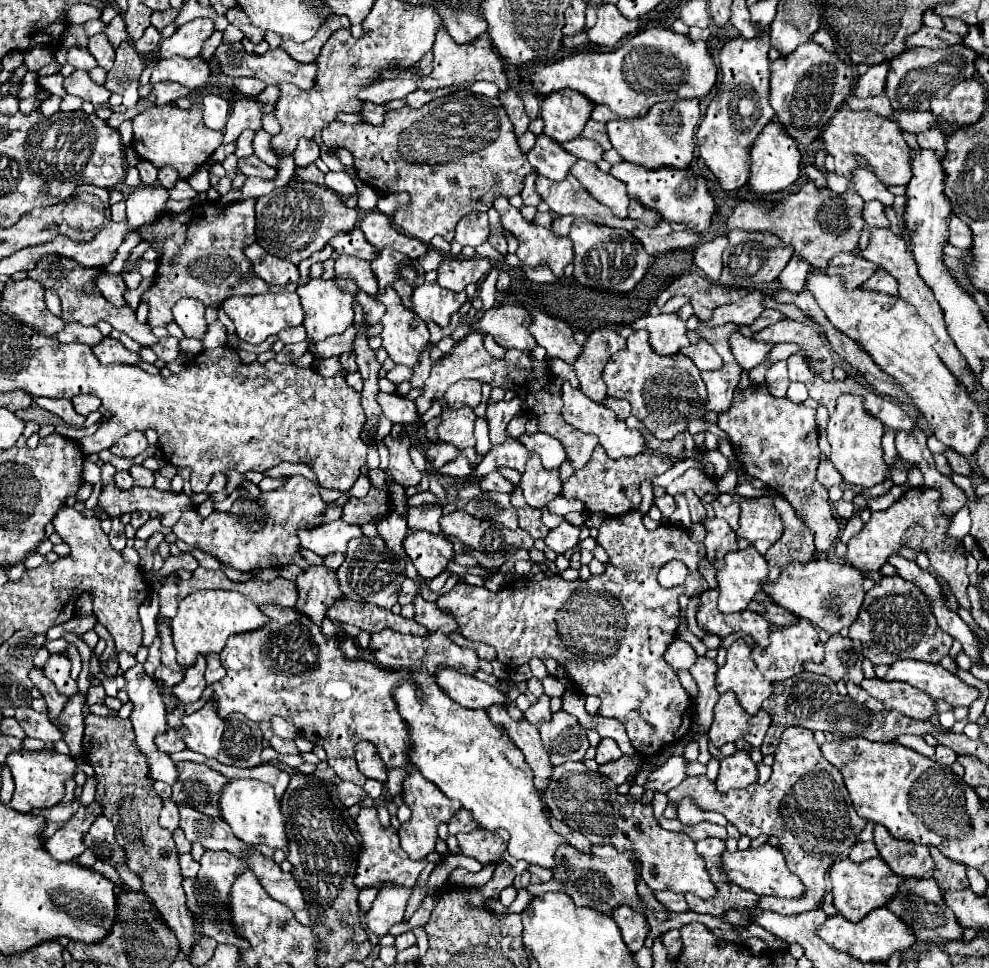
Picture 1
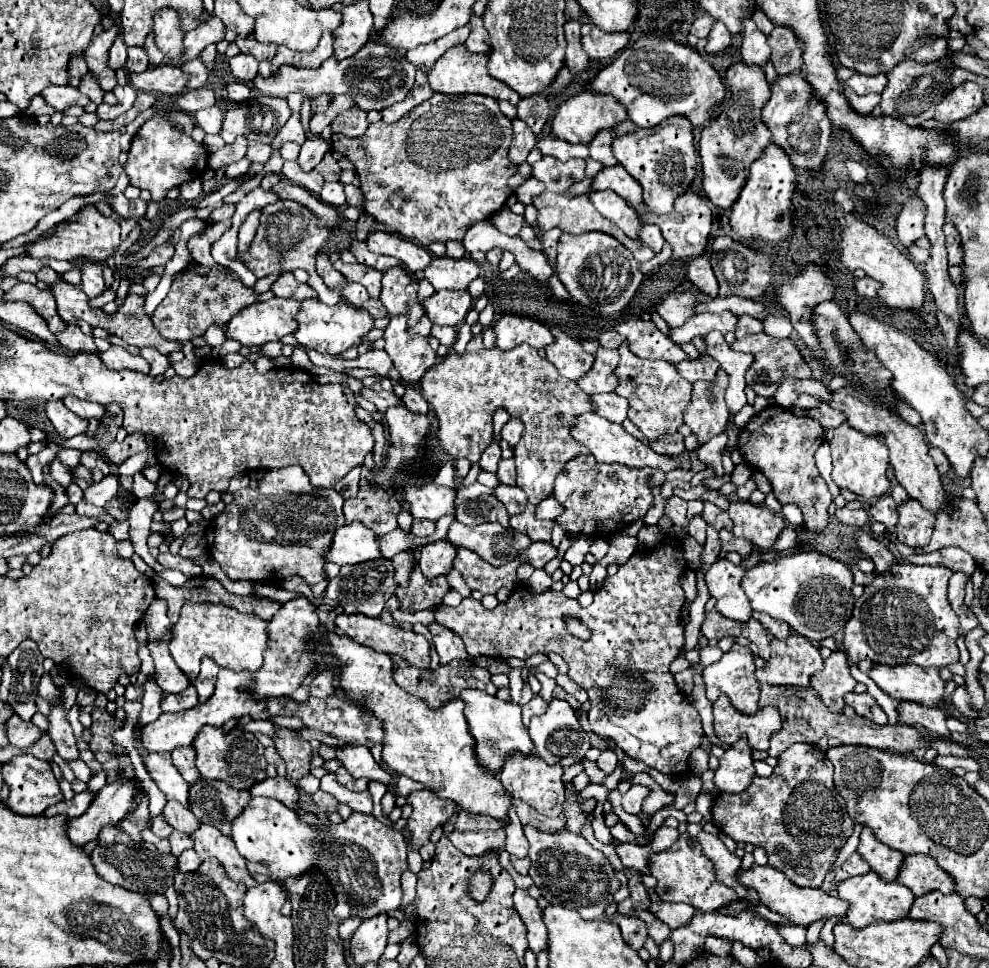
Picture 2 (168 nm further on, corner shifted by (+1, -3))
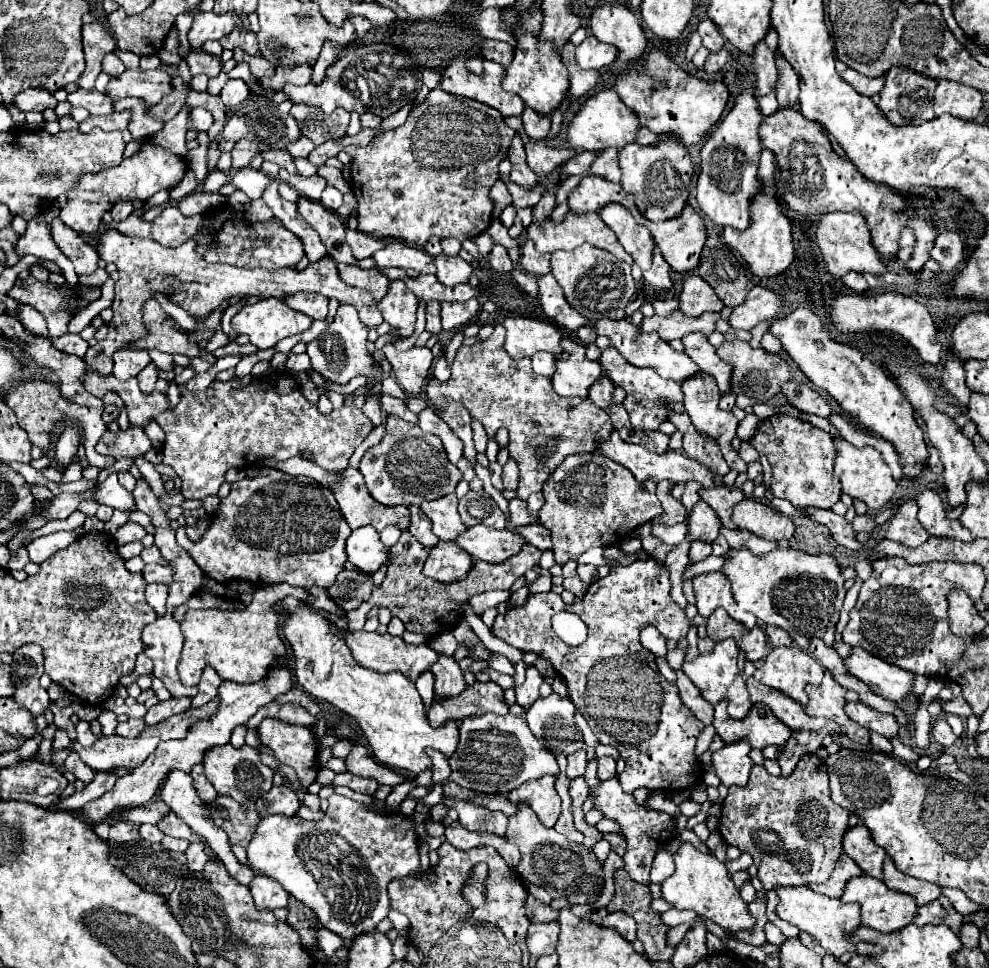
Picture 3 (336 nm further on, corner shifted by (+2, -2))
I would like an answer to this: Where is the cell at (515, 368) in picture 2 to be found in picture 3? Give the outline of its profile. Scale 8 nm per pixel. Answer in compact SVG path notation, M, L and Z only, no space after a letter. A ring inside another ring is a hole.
M497 325L489 339L471 347L461 345L447 385L445 381L429 377L425 393L437 413L445 409L447 401L461 403L473 419L483 423L489 439L499 427L507 427L509 455L517 461L521 473L517 497L527 499L531 493L543 489L547 477L555 469L549 459L563 459L567 455L595 451L593 435L607 439L613 431L613 425L609 413L599 409L589 397L559 397L547 377L535 375L531 361L515 361L513 357L507 357L503 343L505 332L503 325ZM545 407L547 421L541 417L545 415Z

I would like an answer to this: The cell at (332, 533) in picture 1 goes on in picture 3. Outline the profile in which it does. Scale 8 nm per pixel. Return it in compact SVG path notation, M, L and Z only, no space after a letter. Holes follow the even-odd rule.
M365 525L347 537L347 559L359 569L375 573L383 563L387 565L387 547L381 543L375 529Z

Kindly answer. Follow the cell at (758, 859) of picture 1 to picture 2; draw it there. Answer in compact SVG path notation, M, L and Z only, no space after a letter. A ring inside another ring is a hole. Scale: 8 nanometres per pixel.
M754 864L746 872L740 870L740 884L744 884L746 888L754 888L760 894L762 904L766 904L772 912L778 912L784 918L788 918L790 924L794 924L794 926L808 928L810 924L814 924L818 920L826 922L830 918L838 918L842 922L848 912L848 902L840 900L838 896L830 896L824 890L798 888L796 884L788 882L788 878L784 878L784 874L780 874L780 870L772 870L772 866L756 866Z

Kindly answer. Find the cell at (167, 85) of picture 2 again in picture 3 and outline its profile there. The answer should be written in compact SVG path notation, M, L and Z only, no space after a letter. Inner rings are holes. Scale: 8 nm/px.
M125 69L121 77L111 79L111 83L107 85L107 95L111 99L137 97L151 107L157 105L167 93L171 93L171 89L171 75L163 69Z

